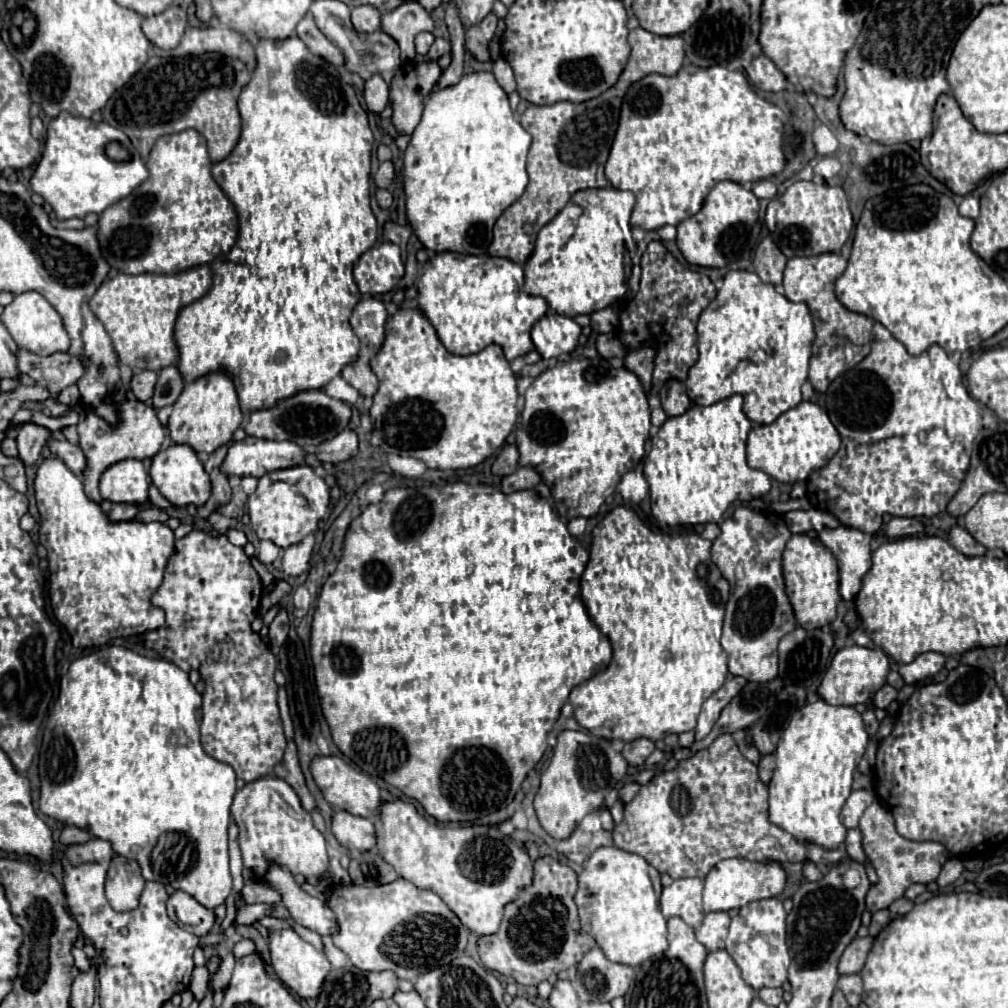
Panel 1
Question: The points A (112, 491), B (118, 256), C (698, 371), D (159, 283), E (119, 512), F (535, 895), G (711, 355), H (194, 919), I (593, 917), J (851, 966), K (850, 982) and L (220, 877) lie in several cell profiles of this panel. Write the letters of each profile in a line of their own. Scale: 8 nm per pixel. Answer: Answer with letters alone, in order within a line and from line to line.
A
B
C G
D
E
F
H
I
J
K
L

